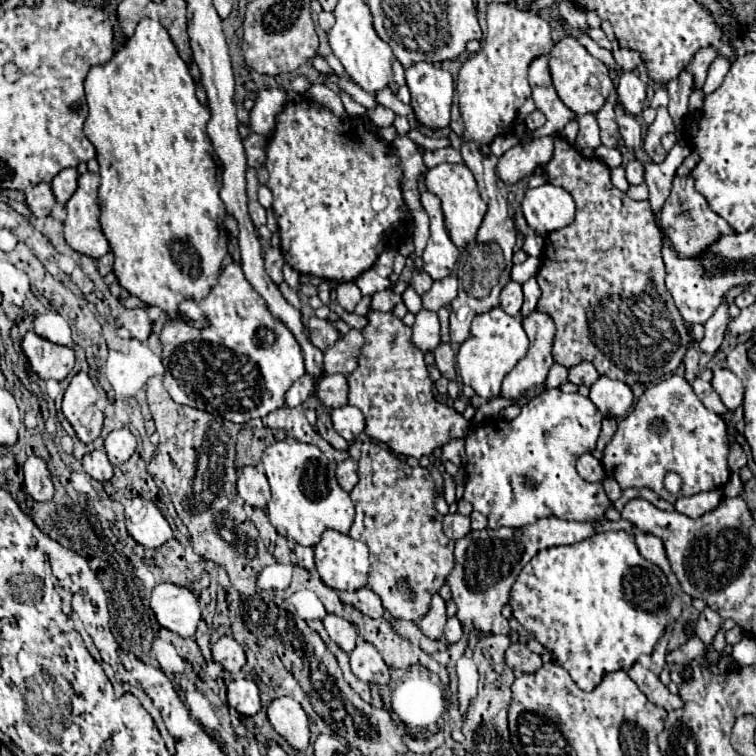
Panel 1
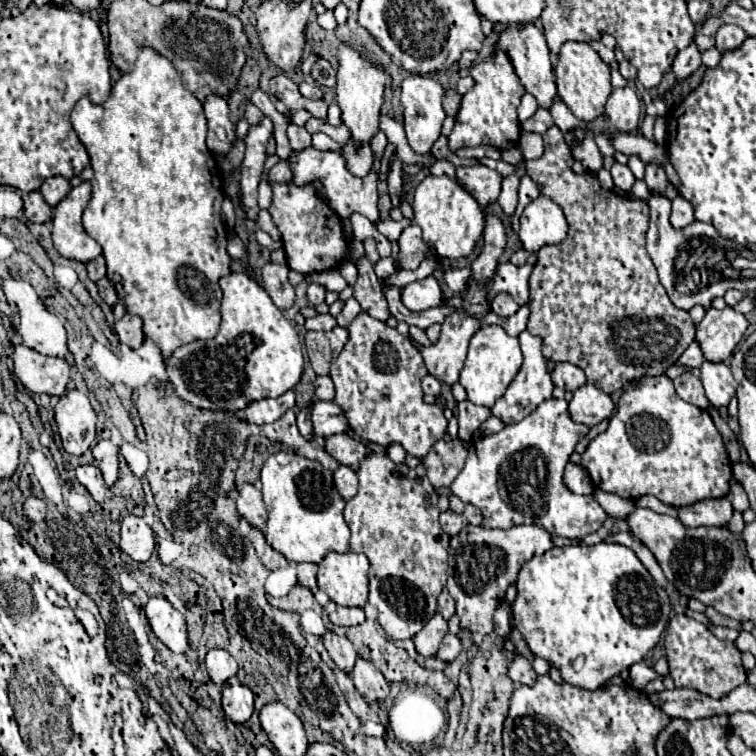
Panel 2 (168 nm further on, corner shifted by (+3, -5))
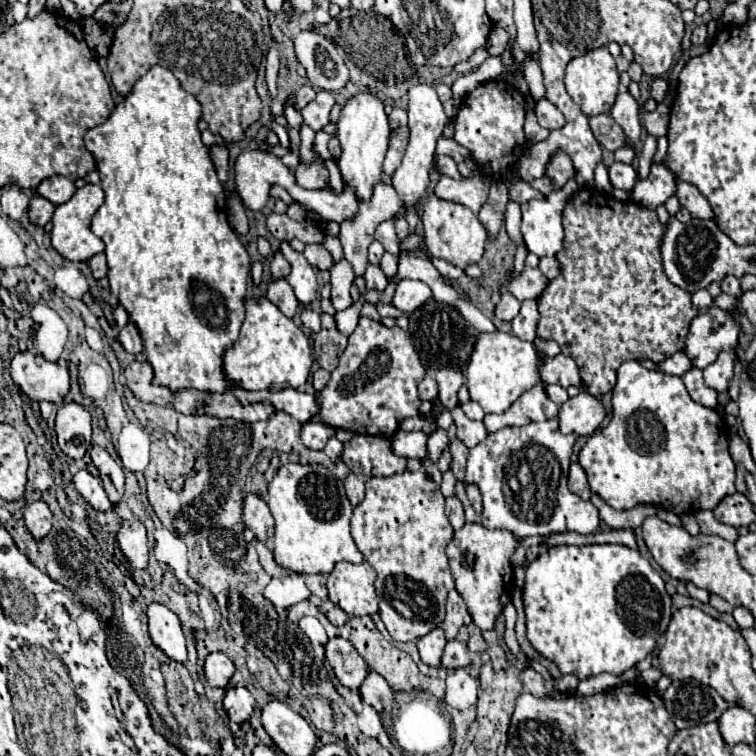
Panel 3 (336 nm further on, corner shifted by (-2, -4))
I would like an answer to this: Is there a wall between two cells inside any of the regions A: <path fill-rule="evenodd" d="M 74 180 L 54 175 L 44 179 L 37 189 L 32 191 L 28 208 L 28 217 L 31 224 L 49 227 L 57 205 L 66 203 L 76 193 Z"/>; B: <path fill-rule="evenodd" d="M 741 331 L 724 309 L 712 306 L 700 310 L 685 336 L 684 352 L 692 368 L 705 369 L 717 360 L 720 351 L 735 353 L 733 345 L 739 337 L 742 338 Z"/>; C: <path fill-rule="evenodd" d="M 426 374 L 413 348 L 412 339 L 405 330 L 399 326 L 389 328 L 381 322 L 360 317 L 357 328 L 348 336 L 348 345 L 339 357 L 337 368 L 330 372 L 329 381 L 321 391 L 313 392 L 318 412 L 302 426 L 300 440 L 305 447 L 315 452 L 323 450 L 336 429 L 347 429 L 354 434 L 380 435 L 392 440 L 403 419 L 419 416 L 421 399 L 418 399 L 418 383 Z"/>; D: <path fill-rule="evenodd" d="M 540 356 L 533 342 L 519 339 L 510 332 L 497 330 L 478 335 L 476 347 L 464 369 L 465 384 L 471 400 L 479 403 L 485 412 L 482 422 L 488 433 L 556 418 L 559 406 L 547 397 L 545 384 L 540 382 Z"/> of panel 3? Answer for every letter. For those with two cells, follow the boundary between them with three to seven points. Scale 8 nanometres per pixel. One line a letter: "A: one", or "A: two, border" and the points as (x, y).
A: two, border (32, 193), (43, 196), (56, 205)
B: one
C: two, border (307, 422), (323, 422), (335, 429)
D: two, border (540, 382), (526, 390), (503, 412), (485, 414)

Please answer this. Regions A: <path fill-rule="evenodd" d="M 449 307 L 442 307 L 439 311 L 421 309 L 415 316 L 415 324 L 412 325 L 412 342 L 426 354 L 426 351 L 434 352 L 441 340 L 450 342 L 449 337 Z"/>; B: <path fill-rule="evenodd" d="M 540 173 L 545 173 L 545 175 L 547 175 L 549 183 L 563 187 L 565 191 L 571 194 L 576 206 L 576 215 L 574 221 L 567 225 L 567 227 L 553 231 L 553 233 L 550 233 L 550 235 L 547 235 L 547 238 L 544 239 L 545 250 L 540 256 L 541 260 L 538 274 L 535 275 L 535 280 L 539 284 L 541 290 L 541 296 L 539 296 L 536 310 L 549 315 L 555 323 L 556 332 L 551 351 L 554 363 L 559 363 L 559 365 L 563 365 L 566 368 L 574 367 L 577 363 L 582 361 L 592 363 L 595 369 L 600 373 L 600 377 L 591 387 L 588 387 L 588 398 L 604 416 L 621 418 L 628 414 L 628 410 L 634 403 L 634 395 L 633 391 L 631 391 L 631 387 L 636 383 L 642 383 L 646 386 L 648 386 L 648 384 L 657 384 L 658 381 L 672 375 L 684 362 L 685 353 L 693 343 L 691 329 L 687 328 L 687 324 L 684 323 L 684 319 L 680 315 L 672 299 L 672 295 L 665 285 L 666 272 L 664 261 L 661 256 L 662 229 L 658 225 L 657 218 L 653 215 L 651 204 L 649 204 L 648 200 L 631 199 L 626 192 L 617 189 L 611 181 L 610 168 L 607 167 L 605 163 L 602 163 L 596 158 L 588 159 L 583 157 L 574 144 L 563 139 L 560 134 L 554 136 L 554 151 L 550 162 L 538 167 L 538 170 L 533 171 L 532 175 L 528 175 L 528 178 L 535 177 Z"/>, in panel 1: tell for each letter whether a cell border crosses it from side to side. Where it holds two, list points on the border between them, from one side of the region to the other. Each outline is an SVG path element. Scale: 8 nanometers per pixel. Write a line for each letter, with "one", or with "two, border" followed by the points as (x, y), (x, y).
A: two, border (436, 311), (439, 321), (439, 334), (442, 339)
B: two, border (600, 375), (620, 380), (630, 387)

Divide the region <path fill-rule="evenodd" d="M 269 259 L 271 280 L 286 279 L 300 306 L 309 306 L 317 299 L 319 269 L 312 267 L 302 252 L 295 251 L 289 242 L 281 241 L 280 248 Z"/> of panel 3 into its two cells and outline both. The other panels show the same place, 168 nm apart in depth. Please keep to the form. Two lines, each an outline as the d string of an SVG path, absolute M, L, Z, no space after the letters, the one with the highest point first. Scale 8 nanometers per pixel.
M287 241L280 242L279 250L289 261L290 272L286 281L293 288L297 302L302 307L309 306L317 299L318 290L320 289L317 285L319 269L312 267L303 253L295 251Z
M278 249L269 258L269 273L271 273L271 280L278 281L278 279L286 279L290 272L289 261L285 259L283 253Z

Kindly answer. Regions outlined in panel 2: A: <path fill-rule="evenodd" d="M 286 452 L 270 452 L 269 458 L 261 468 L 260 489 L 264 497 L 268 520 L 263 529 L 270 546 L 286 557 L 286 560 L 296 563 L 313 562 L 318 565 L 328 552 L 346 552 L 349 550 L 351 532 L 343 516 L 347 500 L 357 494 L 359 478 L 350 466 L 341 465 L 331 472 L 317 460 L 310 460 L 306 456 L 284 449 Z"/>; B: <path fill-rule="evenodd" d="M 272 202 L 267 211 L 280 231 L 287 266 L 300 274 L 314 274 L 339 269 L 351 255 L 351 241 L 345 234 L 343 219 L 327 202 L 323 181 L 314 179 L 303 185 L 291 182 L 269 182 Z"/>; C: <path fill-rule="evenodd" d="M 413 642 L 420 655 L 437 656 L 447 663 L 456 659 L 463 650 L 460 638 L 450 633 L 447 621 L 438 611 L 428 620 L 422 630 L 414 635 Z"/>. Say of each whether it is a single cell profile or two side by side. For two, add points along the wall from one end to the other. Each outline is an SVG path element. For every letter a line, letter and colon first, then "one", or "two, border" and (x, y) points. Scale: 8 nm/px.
A: two, border (332, 472), (332, 484), (345, 501)
B: one
C: two, border (449, 631), (441, 639), (435, 653), (436, 655)

